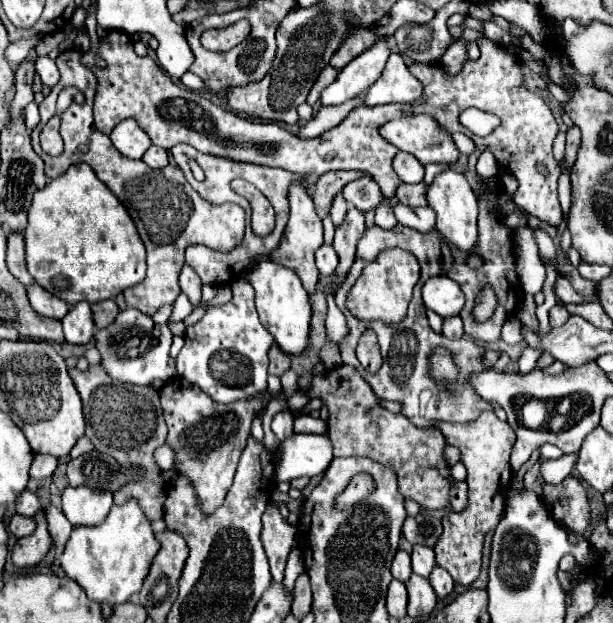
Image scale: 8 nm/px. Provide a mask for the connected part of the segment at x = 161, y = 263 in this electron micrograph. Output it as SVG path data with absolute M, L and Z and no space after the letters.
M68 48L56 58L58 70L60 70L60 82L50 90L50 94L40 104L40 120L50 120L56 114L56 98L60 90L74 86L84 94L84 102L70 106L60 114L60 134L64 140L64 152L60 156L48 156L40 144L38 144L38 132L40 124L32 130L32 146L36 154L46 164L46 176L58 178L68 170L68 166L86 162L94 174L112 190L114 196L126 206L128 214L132 216L138 234L146 246L148 252L148 274L146 278L124 290L124 298L128 306L138 308L140 312L152 316L162 308L164 304L174 304L176 296L180 294L178 286L178 272L184 264L184 250L190 244L204 244L220 252L230 252L236 248L236 244L244 238L244 210L236 204L212 204L204 200L200 194L194 192L194 188L186 182L180 168L168 164L166 168L150 168L142 160L130 160L122 156L116 150L116 156L98 156L92 152L90 136L94 132L92 122L92 98L98 84L96 74L82 64L82 50L80 48Z

